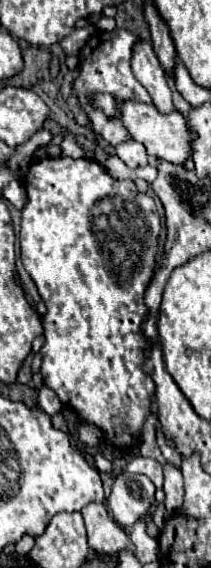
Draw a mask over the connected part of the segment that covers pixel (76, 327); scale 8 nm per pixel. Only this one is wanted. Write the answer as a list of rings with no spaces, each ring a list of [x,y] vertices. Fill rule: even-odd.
[[[37,159],[35,163],[31,163],[31,167],[27,171],[25,191],[27,191],[27,203],[21,211],[21,233],[19,233],[21,261],[23,261],[25,271],[35,281],[43,303],[47,305],[47,315],[43,317],[45,343],[41,347],[41,355],[43,355],[41,373],[45,377],[45,383],[47,383],[47,387],[51,387],[57,393],[57,397],[63,403],[69,403],[79,413],[81,421],[97,425],[105,433],[105,439],[109,439],[117,447],[131,447],[133,443],[139,441],[141,427],[143,427],[145,417],[151,413],[151,397],[155,393],[153,379],[143,371],[143,361],[145,361],[143,349],[147,347],[147,339],[141,333],[141,323],[147,315],[147,307],[143,303],[143,293],[153,277],[155,255],[157,255],[157,245],[159,245],[161,223],[159,223],[157,207],[149,195],[137,191],[133,181],[117,181],[97,161],[87,163],[87,159],[77,159],[77,161],[75,159]]]

